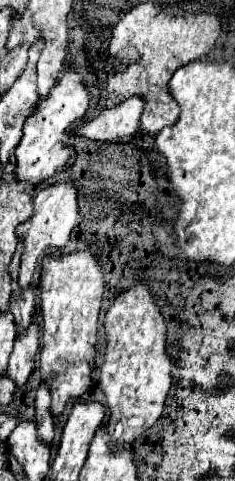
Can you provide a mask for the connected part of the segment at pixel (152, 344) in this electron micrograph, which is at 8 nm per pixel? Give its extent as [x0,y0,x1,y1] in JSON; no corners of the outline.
[99,282,173,444]

